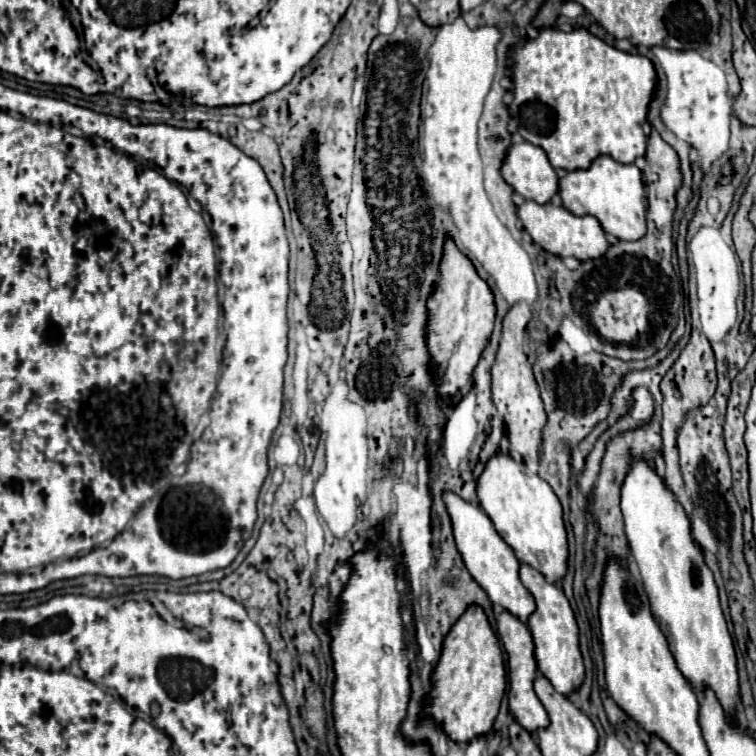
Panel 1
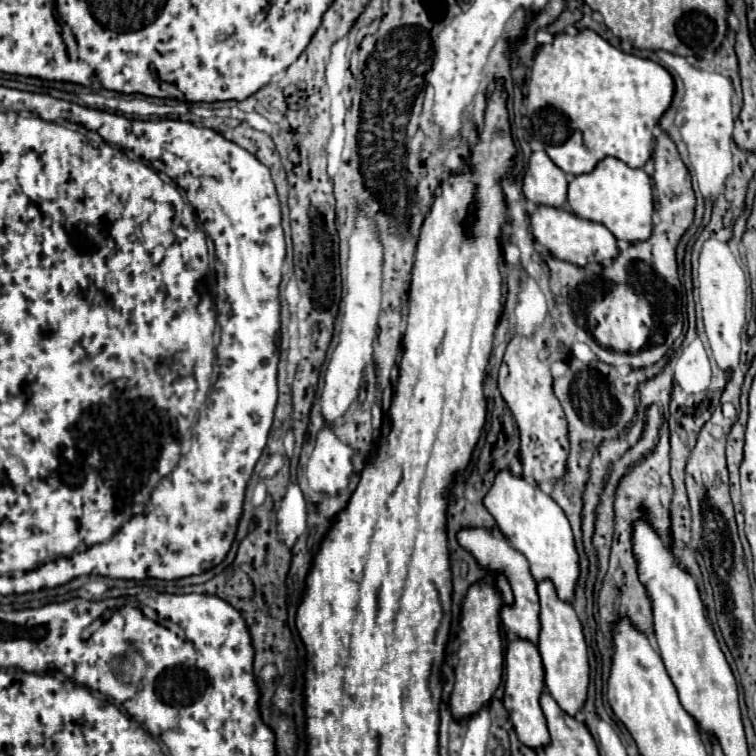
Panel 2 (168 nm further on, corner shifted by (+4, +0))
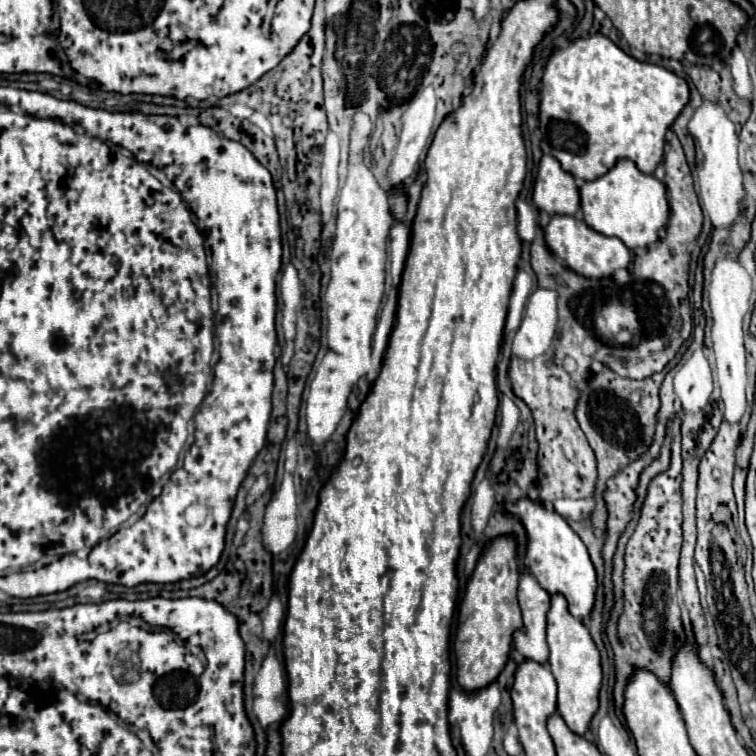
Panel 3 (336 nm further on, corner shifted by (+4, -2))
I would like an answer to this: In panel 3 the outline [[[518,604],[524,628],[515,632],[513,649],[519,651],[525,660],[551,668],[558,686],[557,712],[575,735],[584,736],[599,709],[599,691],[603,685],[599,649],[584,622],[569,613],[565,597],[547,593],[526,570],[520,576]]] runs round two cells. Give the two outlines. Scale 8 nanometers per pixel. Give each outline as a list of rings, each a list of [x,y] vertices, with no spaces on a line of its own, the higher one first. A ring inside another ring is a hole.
[[[523,571],[518,586],[518,604],[522,612],[524,628],[514,634],[513,649],[525,660],[548,665],[548,644],[546,627],[548,608],[551,607],[550,593],[547,593],[530,572]]]
[[[555,594],[551,597],[551,607],[548,608],[547,614],[546,641],[549,652],[548,667],[551,668],[558,686],[557,712],[567,727],[579,736],[584,736],[590,729],[589,723],[599,709],[599,691],[603,685],[601,655],[589,629],[583,623],[569,613],[567,600],[563,595]]]

